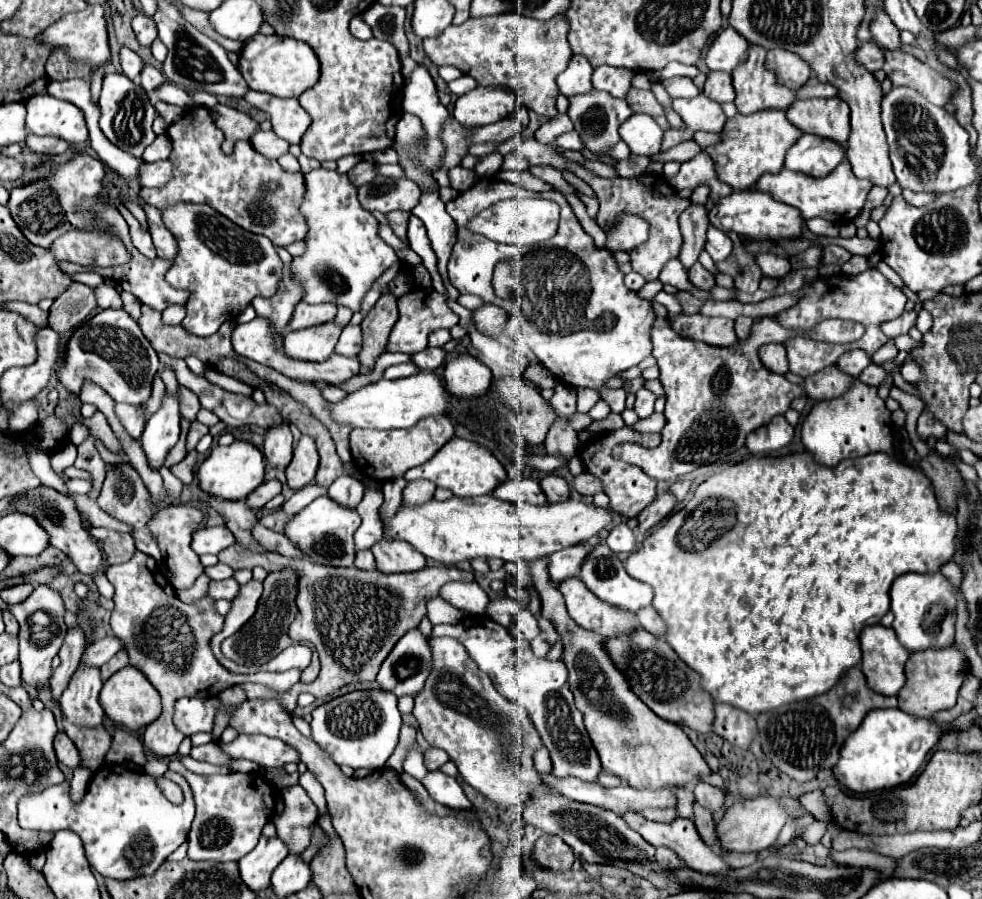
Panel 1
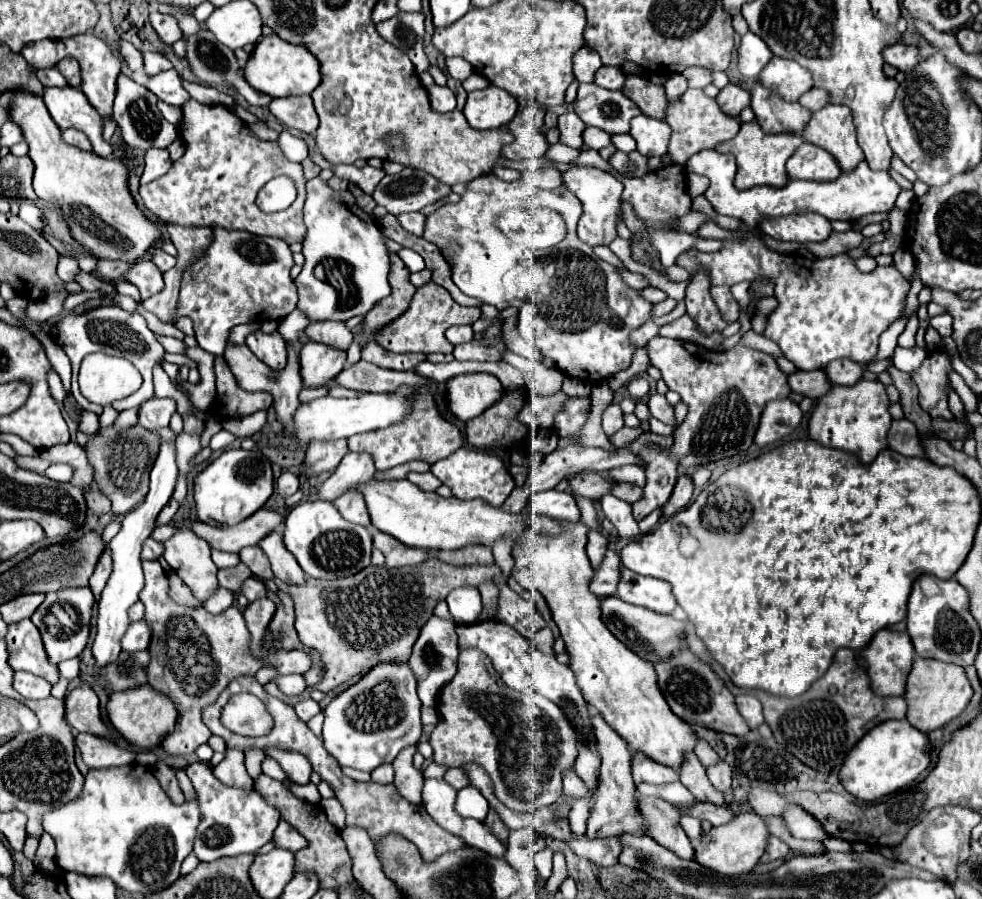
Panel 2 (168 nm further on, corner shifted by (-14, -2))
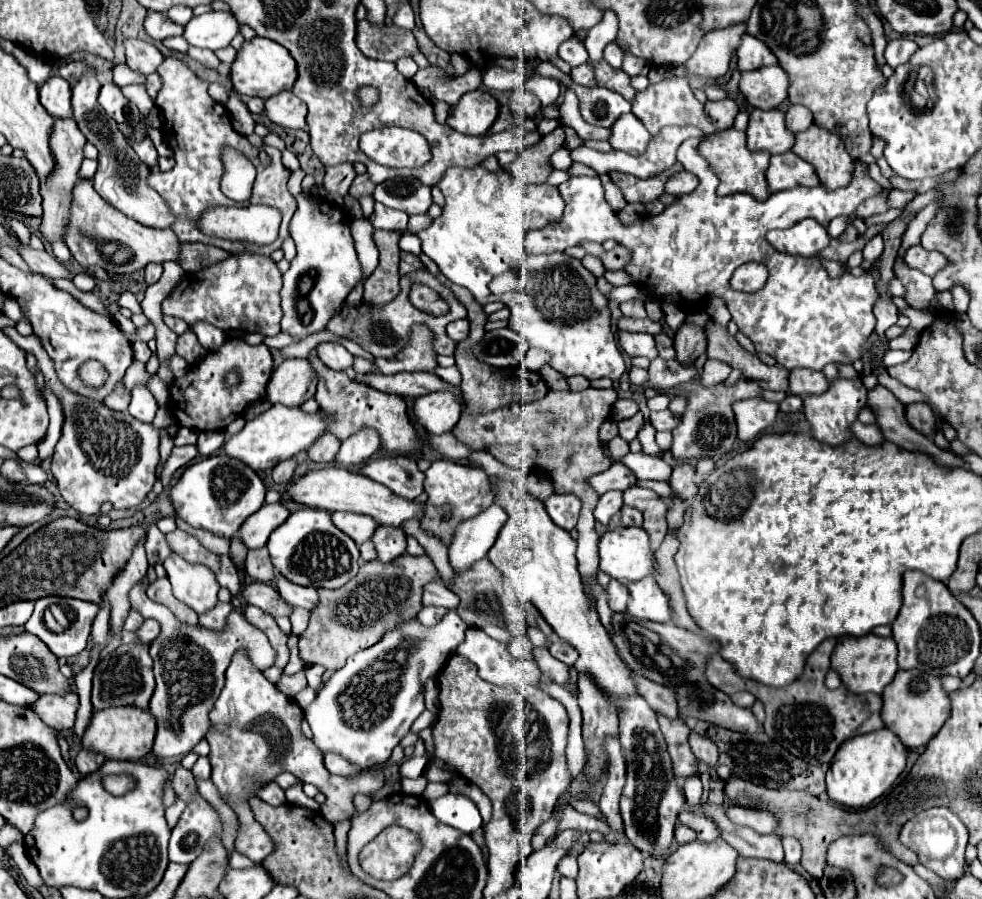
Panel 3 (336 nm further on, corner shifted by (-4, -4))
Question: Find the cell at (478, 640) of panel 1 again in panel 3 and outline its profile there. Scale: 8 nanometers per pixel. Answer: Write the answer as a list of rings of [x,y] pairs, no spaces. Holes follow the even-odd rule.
[[[469,627],[467,629],[467,637],[457,647],[457,653],[463,655],[463,657],[467,657],[469,661],[473,661],[477,665],[481,679],[491,681],[495,685],[519,685],[519,683],[525,681],[525,683],[529,683],[533,687],[539,687],[545,681],[545,677],[541,675],[541,671],[539,671],[539,667],[535,663],[525,661],[525,659],[515,659],[509,653],[509,645],[491,639],[483,629],[477,629],[477,627]]]

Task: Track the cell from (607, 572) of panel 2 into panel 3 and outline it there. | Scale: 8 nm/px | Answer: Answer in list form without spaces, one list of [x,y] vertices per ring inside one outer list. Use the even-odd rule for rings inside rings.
[[[611,579],[609,587],[607,587],[607,595],[609,595],[609,607],[615,611],[615,613],[627,613],[627,603],[629,603],[629,589]]]

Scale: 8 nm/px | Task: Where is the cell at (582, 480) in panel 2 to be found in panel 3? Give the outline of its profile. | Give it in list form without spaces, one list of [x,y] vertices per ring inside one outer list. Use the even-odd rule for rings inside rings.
[[[613,463],[607,471],[599,473],[599,475],[593,475],[589,479],[591,487],[603,495],[611,489],[619,489],[619,491],[627,491],[629,487],[633,487],[637,483],[637,477],[623,465],[623,463]]]

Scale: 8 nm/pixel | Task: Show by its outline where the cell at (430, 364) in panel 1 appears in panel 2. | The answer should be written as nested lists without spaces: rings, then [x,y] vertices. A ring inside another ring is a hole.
[[[497,339],[497,345],[487,345],[481,341],[469,341],[463,345],[457,345],[453,351],[453,357],[457,361],[501,361],[499,351],[503,349],[503,341]]]

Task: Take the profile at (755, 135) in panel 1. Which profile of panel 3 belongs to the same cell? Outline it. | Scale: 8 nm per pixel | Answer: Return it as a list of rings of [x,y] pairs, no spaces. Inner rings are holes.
[[[725,129],[702,139],[697,147],[699,154],[711,165],[715,175],[719,177],[717,195],[731,195],[731,193],[749,193],[757,201],[765,201],[769,197],[765,171],[769,167],[769,157],[765,151],[749,151],[745,145],[745,133],[737,129]]]

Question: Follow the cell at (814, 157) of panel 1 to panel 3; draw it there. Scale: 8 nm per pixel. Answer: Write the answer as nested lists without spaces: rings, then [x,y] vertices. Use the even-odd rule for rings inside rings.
[[[789,151],[771,157],[771,165],[767,169],[767,185],[771,193],[777,193],[793,187],[817,187],[819,179],[807,161]]]

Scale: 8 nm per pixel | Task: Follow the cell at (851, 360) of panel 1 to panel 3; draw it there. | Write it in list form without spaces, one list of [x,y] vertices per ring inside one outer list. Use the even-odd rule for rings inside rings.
[[[793,369],[789,371],[789,393],[807,397],[807,395],[821,395],[829,387],[829,381],[821,371],[813,369]]]

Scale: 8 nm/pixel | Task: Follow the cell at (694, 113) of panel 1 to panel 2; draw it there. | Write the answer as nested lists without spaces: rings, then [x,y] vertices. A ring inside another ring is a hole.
[[[687,89],[683,97],[675,103],[669,103],[667,107],[667,119],[669,127],[673,129],[671,141],[669,141],[669,157],[677,165],[685,165],[687,159],[703,149],[713,149],[717,143],[723,143],[737,135],[739,121],[733,117],[727,117],[715,99],[707,97],[701,89]]]

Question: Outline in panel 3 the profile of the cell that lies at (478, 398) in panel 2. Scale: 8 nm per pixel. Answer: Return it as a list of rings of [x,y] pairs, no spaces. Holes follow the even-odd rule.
[[[449,391],[429,393],[419,397],[413,405],[415,421],[431,435],[441,435],[451,431],[461,415],[461,403]]]

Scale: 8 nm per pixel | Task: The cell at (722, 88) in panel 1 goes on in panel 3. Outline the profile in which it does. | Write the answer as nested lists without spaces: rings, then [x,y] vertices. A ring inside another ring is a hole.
[[[723,99],[723,101],[707,101],[705,103],[705,113],[707,117],[711,117],[711,123],[723,131],[733,127],[735,115],[739,113],[739,105],[733,99]]]

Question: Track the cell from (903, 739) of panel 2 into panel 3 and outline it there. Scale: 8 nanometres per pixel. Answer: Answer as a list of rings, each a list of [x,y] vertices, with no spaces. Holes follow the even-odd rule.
[[[889,729],[855,735],[839,747],[827,769],[827,795],[831,801],[851,809],[867,807],[895,783],[905,769],[905,759],[907,749]]]

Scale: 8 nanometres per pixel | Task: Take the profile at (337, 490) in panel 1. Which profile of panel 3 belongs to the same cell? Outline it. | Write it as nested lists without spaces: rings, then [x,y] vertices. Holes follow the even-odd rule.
[[[343,511],[333,513],[333,523],[343,533],[347,533],[357,545],[369,541],[373,537],[373,531],[377,529],[377,523],[373,523],[369,515],[353,515],[353,513],[343,513]]]

